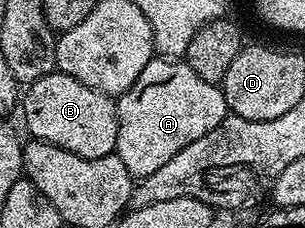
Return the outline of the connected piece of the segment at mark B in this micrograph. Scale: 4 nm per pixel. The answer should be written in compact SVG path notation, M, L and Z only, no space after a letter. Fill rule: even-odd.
M57 72L44 76L40 80L29 83L20 98L20 111L26 117L26 126L30 129L31 139L56 144L68 152L76 152L76 156L99 158L116 151L118 135L118 107L115 99L109 94L101 94L88 84L80 84L80 80L72 80L72 76Z

